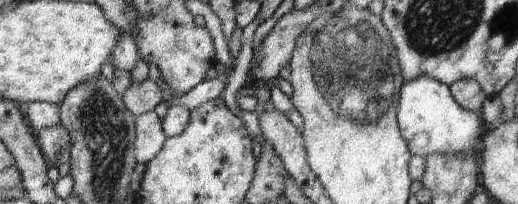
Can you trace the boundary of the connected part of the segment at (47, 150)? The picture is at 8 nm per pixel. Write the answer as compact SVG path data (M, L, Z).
M59 122L51 128L41 128L38 131L36 144L44 156L47 164L52 162L69 162L69 153L72 148L72 139L69 132Z

